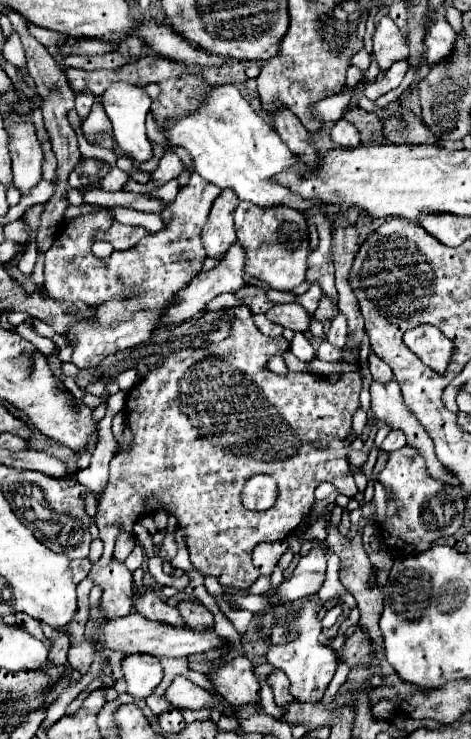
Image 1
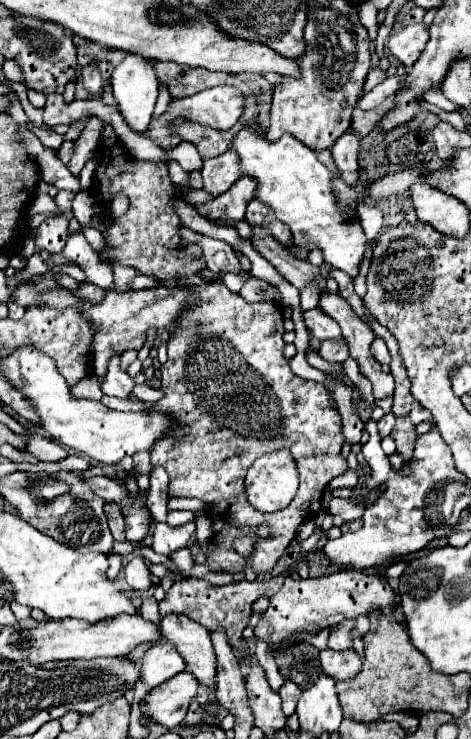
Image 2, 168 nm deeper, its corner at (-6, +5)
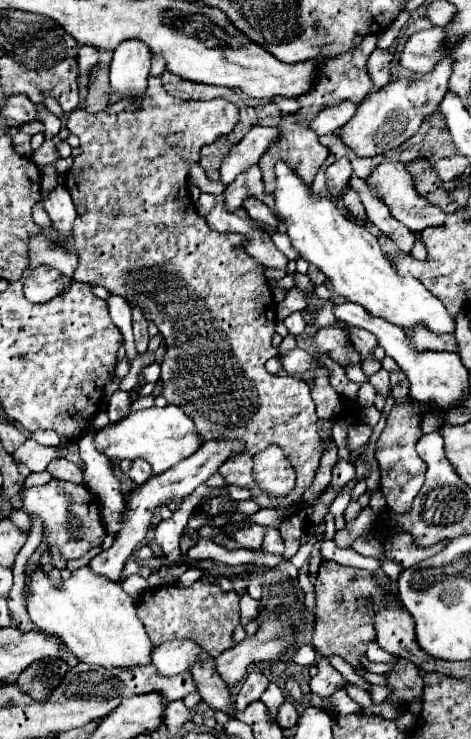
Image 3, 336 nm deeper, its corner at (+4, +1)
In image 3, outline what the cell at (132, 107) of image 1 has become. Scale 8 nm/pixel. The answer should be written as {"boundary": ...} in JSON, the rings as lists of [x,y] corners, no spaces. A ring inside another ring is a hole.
{"boundary":[[[130,39],[114,49],[110,63],[110,85],[120,95],[132,95],[140,99],[146,91],[146,79],[150,73],[150,47],[144,41]]]}

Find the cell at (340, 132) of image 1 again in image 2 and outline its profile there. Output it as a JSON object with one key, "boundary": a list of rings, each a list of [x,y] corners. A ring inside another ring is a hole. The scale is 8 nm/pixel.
{"boundary":[[[346,131],[336,139],[336,145],[332,145],[332,157],[338,167],[338,171],[344,175],[342,179],[346,183],[358,181],[358,151],[360,151],[360,141],[354,131]]]}

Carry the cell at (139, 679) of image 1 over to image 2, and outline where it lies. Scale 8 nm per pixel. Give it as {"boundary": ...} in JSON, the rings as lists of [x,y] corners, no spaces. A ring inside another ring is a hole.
{"boundary":[[[164,641],[164,645],[162,643],[152,645],[146,651],[140,665],[142,665],[142,681],[150,689],[158,687],[160,683],[168,681],[170,677],[174,677],[176,673],[186,669],[184,659],[176,653],[176,649],[170,641]]]}

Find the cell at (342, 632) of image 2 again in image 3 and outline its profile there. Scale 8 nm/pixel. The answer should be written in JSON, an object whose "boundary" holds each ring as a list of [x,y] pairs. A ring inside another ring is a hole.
{"boundary":[[[334,561],[324,563],[320,567],[318,579],[314,583],[316,589],[316,623],[314,623],[314,647],[324,657],[330,657],[332,653],[342,655],[354,669],[362,667],[362,655],[368,649],[368,643],[376,641],[374,623],[370,621],[368,609],[358,609],[362,601],[376,601],[382,597],[384,587],[378,585],[376,577],[366,569],[356,567],[344,567]]]}

